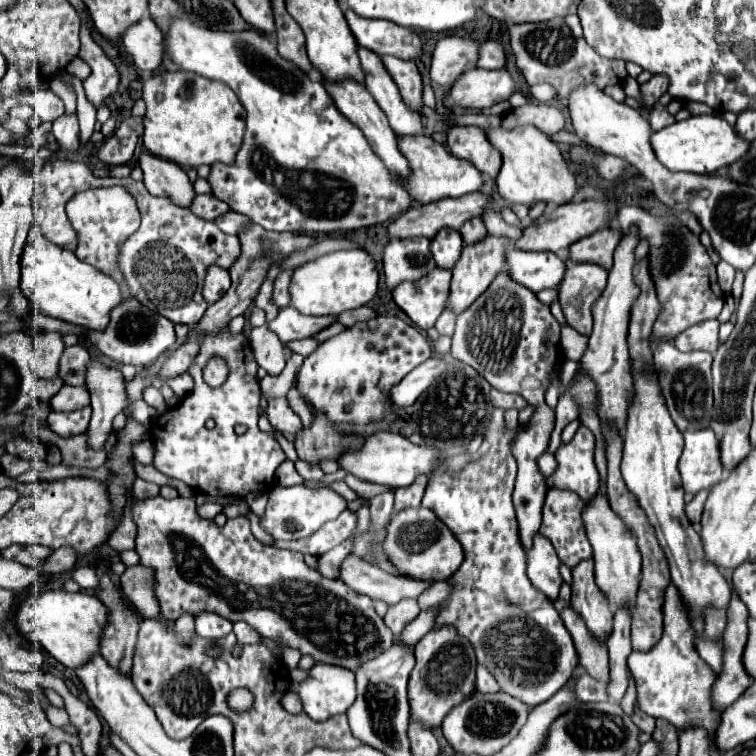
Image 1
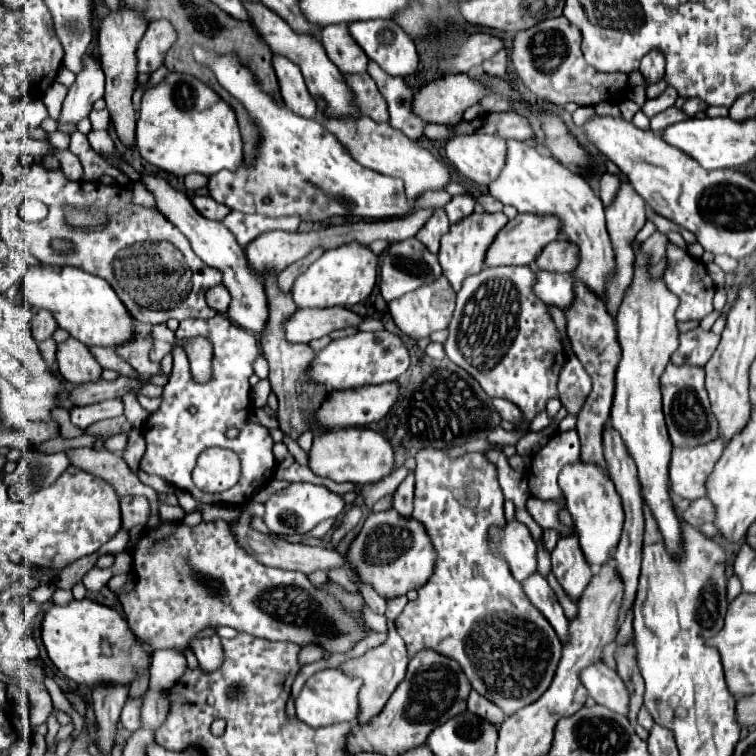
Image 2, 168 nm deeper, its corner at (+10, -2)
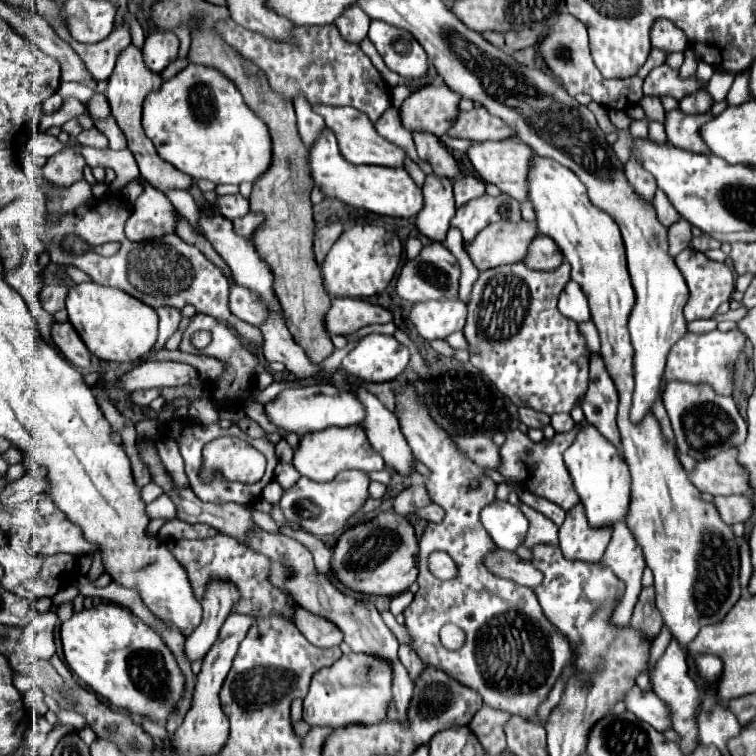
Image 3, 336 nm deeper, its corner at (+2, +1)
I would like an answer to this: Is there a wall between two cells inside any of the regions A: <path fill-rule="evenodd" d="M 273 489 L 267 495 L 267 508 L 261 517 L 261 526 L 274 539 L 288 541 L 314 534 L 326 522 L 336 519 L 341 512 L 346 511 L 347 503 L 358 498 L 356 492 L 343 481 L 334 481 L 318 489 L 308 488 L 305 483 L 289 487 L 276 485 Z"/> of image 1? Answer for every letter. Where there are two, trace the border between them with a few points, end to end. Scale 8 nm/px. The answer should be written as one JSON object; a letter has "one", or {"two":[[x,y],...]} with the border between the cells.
{"A":{"two":[[325,486],[331,487],[347,502]]}}

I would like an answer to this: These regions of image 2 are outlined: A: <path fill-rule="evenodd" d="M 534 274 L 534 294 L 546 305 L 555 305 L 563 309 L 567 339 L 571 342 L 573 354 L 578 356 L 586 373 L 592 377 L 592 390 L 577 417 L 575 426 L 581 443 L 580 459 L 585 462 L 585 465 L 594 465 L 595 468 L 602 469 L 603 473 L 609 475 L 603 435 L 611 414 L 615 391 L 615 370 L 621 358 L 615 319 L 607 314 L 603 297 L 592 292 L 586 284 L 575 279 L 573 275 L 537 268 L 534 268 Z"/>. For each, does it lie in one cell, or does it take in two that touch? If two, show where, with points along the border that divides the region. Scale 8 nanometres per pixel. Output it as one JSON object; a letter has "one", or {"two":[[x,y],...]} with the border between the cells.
{"A":{"two":[[575,279],[572,285],[572,299],[563,309]]}}

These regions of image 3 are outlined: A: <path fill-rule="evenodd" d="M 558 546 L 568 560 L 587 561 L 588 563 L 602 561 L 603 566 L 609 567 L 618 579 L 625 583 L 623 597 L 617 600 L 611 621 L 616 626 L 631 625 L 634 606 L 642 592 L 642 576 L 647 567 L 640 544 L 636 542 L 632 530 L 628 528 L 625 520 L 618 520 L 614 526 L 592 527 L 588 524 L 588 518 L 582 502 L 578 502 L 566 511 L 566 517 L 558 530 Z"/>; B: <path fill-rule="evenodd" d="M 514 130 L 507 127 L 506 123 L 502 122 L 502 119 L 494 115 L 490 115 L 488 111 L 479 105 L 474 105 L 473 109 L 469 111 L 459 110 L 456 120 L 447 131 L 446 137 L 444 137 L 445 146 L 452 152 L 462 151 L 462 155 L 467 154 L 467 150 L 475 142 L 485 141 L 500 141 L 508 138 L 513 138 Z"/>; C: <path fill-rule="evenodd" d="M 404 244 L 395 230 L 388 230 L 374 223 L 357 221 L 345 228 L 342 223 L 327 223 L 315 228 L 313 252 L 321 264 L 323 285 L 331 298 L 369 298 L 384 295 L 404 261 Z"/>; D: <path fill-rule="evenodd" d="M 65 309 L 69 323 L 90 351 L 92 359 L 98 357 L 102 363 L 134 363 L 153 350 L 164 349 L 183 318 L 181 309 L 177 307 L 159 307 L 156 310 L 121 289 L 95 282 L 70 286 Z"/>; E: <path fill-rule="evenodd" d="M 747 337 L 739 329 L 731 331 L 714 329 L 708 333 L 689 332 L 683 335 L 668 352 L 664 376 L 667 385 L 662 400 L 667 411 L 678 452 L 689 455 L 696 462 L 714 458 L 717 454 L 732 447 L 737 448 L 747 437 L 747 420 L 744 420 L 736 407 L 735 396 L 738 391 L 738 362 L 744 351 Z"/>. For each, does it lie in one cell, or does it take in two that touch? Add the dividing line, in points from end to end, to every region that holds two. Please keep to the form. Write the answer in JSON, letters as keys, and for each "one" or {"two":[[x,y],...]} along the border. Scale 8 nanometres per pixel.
{"A":{"two":[[612,527],[609,543],[603,552],[601,560]]},"B":{"two":[[446,137],[471,139],[474,142]]},"C":{"two":[[345,228],[331,245],[321,263]]},"D":{"two":[[157,310],[155,313],[158,318],[158,331],[157,339],[154,343],[155,349]]},"E":{"two":[[667,382],[679,381],[691,382],[695,385],[706,384],[715,393],[732,397]]}}

